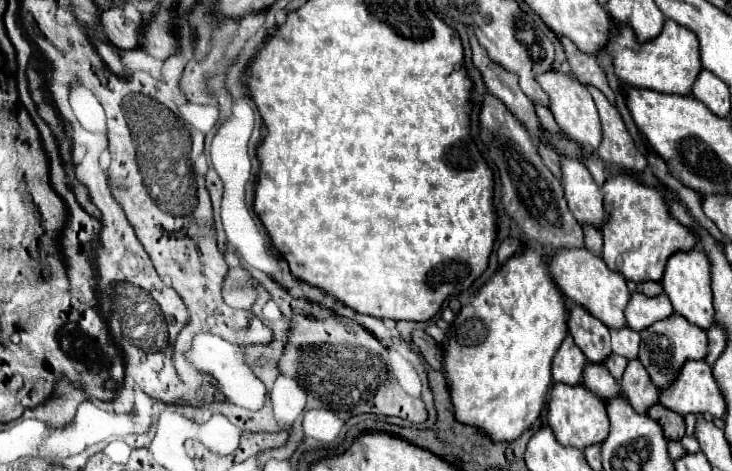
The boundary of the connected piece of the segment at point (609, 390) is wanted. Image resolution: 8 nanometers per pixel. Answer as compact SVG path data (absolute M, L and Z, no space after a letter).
M588 362L584 366L584 376L582 376L582 384L594 392L598 398L606 400L612 398L616 394L622 394L618 382L610 376L610 372L604 368L604 364L592 364Z

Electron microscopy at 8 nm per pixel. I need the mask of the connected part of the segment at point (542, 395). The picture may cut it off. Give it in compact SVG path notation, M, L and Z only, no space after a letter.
M524 250L512 256L494 278L482 286L470 304L466 304L458 320L452 326L452 334L442 350L444 376L452 392L452 406L456 408L456 420L462 424L472 424L480 432L488 432L492 440L516 440L526 432L538 418L548 400L548 390L552 386L550 366L556 350L560 348L568 332L568 312L562 292L548 274L548 266L542 254L534 250Z

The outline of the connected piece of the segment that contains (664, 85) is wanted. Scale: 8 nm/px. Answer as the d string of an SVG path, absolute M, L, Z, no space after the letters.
M612 20L612 32L604 50L610 54L614 72L624 84L650 88L664 94L690 94L690 88L702 70L696 34L674 20L664 20L662 32L646 42L638 42L632 28Z

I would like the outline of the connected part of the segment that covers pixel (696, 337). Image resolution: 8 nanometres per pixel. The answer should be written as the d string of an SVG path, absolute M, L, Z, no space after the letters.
M672 314L668 320L660 320L652 326L648 326L644 332L640 332L642 342L640 342L640 362L644 364L644 368L648 370L654 386L664 388L668 386L678 370L682 368L682 364L686 360L704 360L706 356L706 332L702 328L696 328L692 324L688 324L682 316Z

